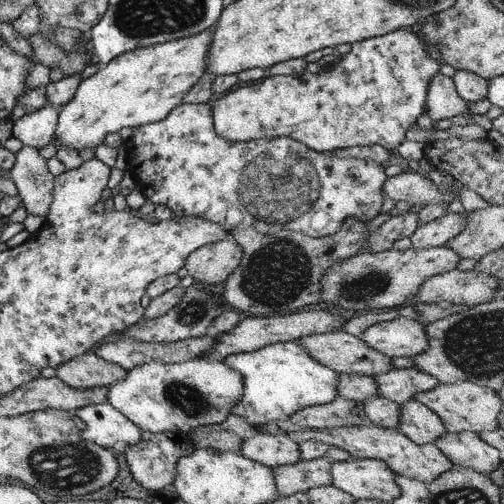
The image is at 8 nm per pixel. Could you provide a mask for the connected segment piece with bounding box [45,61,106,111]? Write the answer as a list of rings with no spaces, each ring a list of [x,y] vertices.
[[[96,61],[95,64],[86,66],[81,73],[66,75],[57,82],[47,84],[45,86],[47,98],[46,104],[49,103],[53,107],[58,107],[58,110],[60,111],[60,108],[65,104],[68,104],[71,101],[71,98],[76,94],[80,82],[89,78],[104,66],[106,66],[106,64]]]

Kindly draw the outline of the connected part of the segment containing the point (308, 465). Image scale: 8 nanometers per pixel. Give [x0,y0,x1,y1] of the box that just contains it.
[274,457,333,497]

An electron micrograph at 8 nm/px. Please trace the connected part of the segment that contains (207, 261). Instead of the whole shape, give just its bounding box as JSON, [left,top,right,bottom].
[185,237,242,284]

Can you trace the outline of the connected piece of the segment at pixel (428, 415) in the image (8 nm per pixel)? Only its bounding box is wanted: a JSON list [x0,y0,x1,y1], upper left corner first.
[398,398,447,446]

